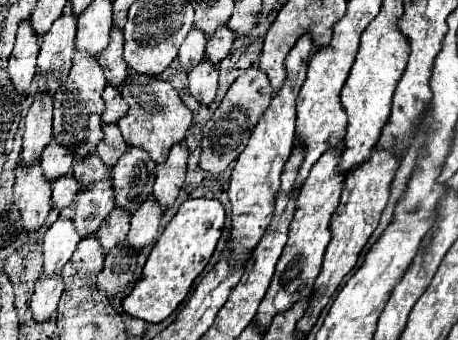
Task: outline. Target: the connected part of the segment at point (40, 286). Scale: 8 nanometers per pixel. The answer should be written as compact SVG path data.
M41 275L37 279L31 295L31 311L37 321L47 321L51 317L51 313L57 309L63 289L63 275Z

